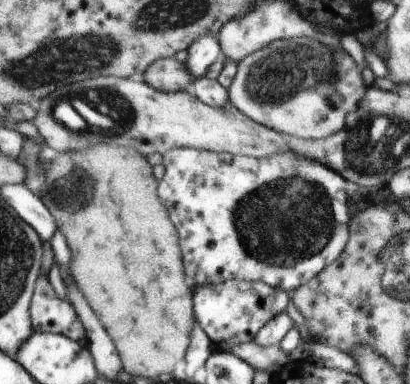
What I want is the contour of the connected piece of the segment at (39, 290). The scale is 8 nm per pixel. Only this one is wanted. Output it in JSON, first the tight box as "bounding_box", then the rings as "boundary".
{"bounding_box":[31,272,89,343],"boundary":[[[46,272],[39,276],[31,311],[35,332],[64,333],[72,340],[86,343],[89,333],[76,307],[55,295]]]}

